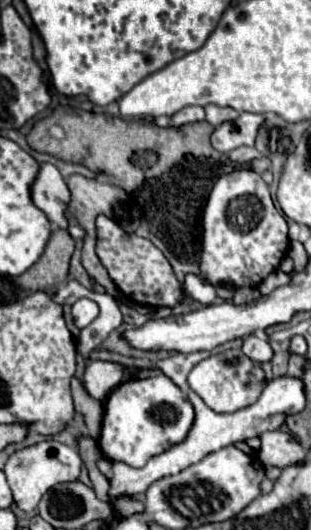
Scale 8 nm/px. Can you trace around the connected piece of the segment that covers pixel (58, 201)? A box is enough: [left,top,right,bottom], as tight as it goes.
[32,165,70,229]

